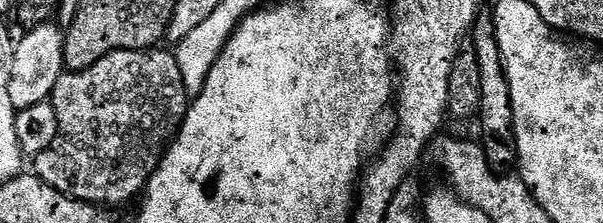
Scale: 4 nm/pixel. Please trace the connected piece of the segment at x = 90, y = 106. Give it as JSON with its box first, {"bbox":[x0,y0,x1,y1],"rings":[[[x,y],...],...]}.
{"bbox":[35,47,191,207],"rings":[[[161,47],[148,51],[114,49],[91,67],[66,71],[55,83],[51,100],[59,119],[59,135],[47,151],[35,158],[36,176],[76,201],[93,195],[89,193],[101,193],[95,197],[96,202],[107,207],[127,201],[136,193],[138,196],[144,190],[149,176],[161,164],[167,146],[184,123],[191,104],[176,56],[172,52],[164,53]]]}

